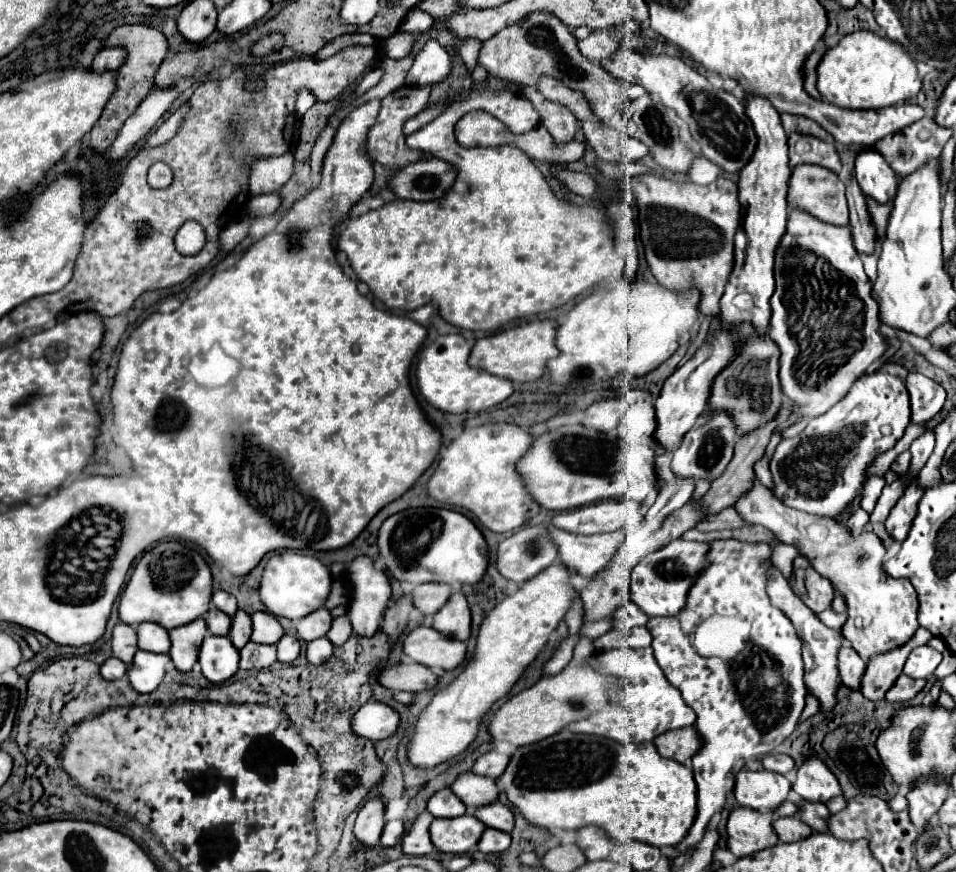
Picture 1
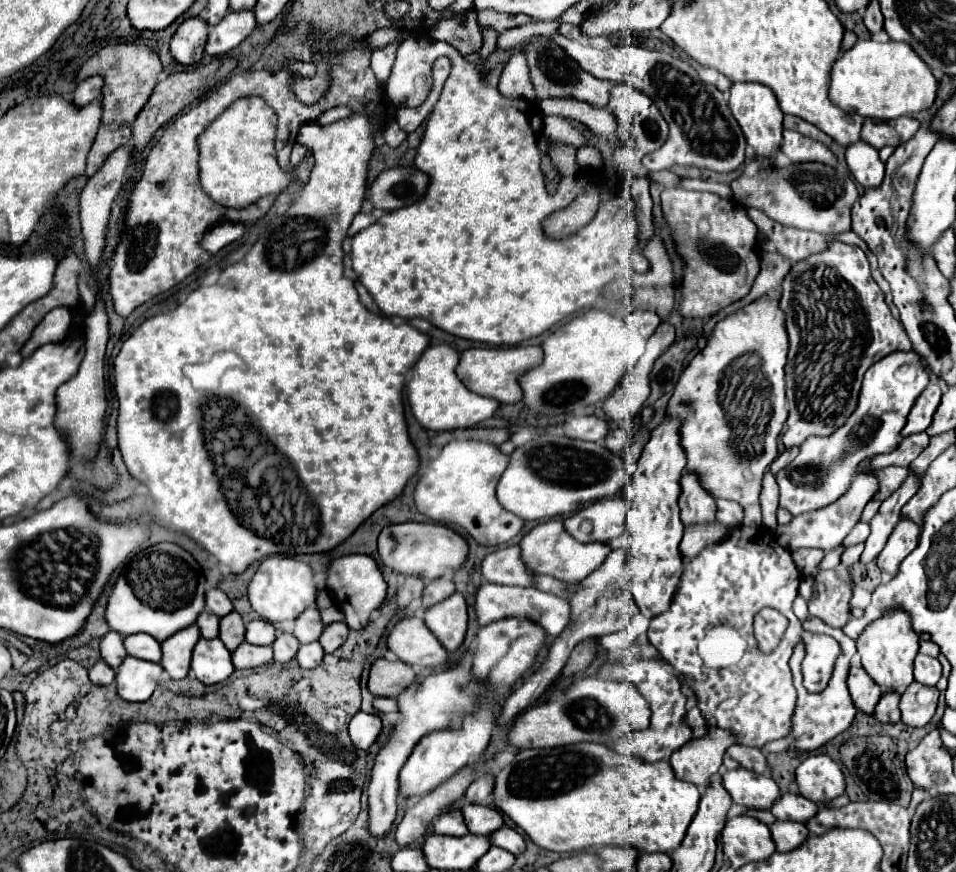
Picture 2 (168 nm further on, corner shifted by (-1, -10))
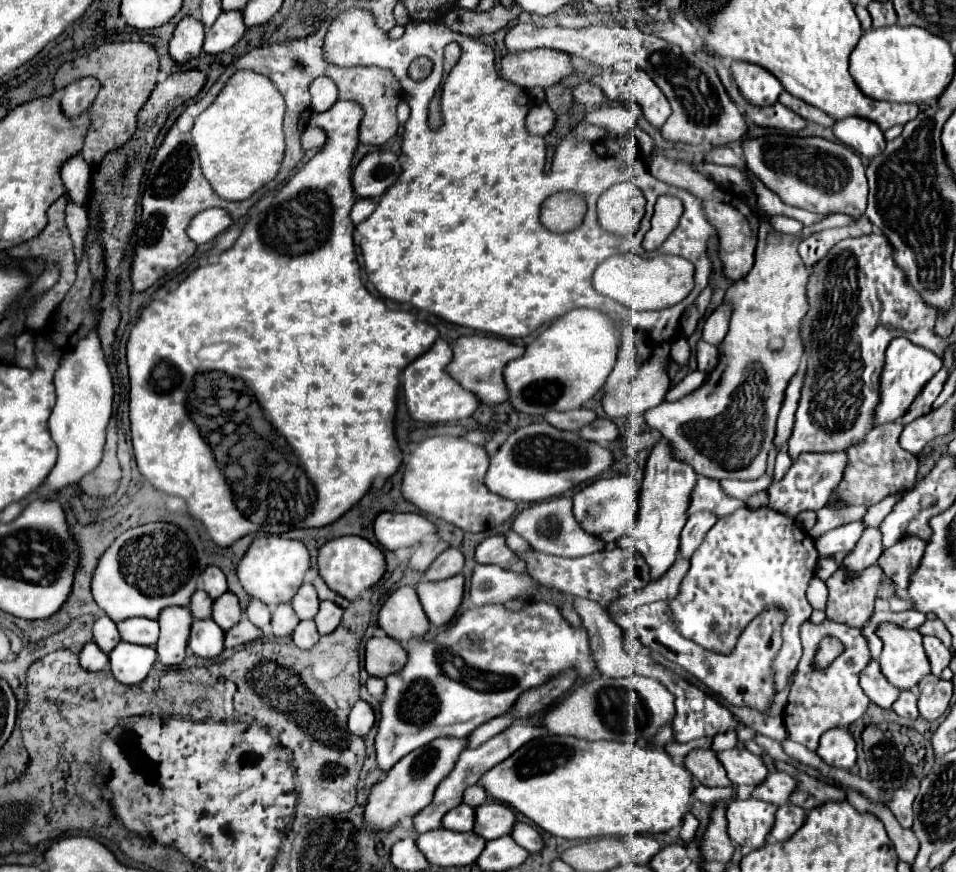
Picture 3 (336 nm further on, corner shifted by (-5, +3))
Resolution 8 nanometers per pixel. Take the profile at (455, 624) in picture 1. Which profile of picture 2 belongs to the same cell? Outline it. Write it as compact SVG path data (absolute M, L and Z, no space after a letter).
M458 591L424 611L426 627L436 635L446 651L456 651L462 645L466 635L466 621L466 603Z

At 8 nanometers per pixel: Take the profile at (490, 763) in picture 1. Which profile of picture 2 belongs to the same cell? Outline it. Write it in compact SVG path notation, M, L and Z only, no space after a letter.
M488 775L488 777L482 777L482 779L474 781L466 791L466 801L482 805L486 801L486 797L492 793L492 787L494 787L492 781L494 781L494 775Z

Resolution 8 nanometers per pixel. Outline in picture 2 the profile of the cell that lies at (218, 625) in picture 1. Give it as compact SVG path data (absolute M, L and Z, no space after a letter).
M202 611L202 613L198 615L196 625L200 627L200 635L202 635L204 639L214 639L214 637L218 637L218 619L220 619L220 617L216 617L214 613L208 613L208 611Z

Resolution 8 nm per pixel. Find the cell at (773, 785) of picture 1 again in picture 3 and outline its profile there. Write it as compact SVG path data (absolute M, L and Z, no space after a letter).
M732 748L718 752L718 760L728 772L728 778L734 786L760 786L770 774L762 756L752 754L746 748Z

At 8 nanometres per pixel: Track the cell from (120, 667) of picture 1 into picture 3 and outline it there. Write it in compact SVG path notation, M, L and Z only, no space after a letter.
M88 642L82 652L80 652L80 666L84 670L102 670L108 664L108 654L104 654L102 650L98 650L96 642Z

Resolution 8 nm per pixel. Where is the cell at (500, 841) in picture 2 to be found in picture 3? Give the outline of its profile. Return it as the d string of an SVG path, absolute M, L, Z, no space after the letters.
M516 822L510 836L516 840L516 844L520 844L522 848L526 848L528 852L538 852L542 848L540 834L532 826L528 826L524 822Z

